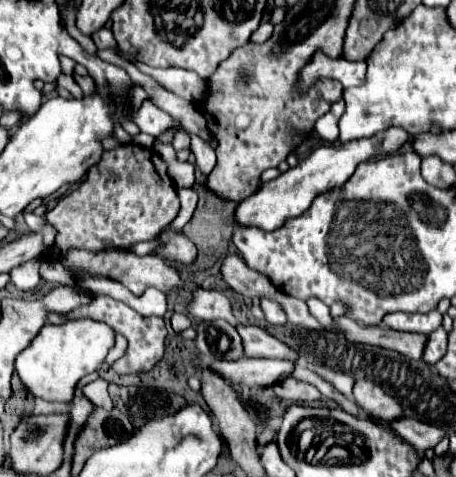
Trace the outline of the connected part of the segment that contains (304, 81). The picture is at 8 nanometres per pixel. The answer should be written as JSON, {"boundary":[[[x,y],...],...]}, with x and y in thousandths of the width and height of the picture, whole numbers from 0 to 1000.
{"boundary":[[[702,105],[689,113],[689,122],[662,143],[662,155],[649,172],[658,197],[671,197],[697,164],[732,164],[763,180],[794,176],[794,164],[803,155],[803,130],[768,130],[759,122],[715,122]]]}

